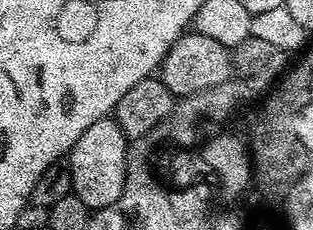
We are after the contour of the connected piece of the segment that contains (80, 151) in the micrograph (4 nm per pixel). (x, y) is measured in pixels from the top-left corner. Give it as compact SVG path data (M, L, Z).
M107 117L96 121L96 125L88 125L76 141L68 156L68 166L72 177L72 191L84 201L88 209L97 209L112 205L124 189L126 176L126 134L118 128L113 118Z

